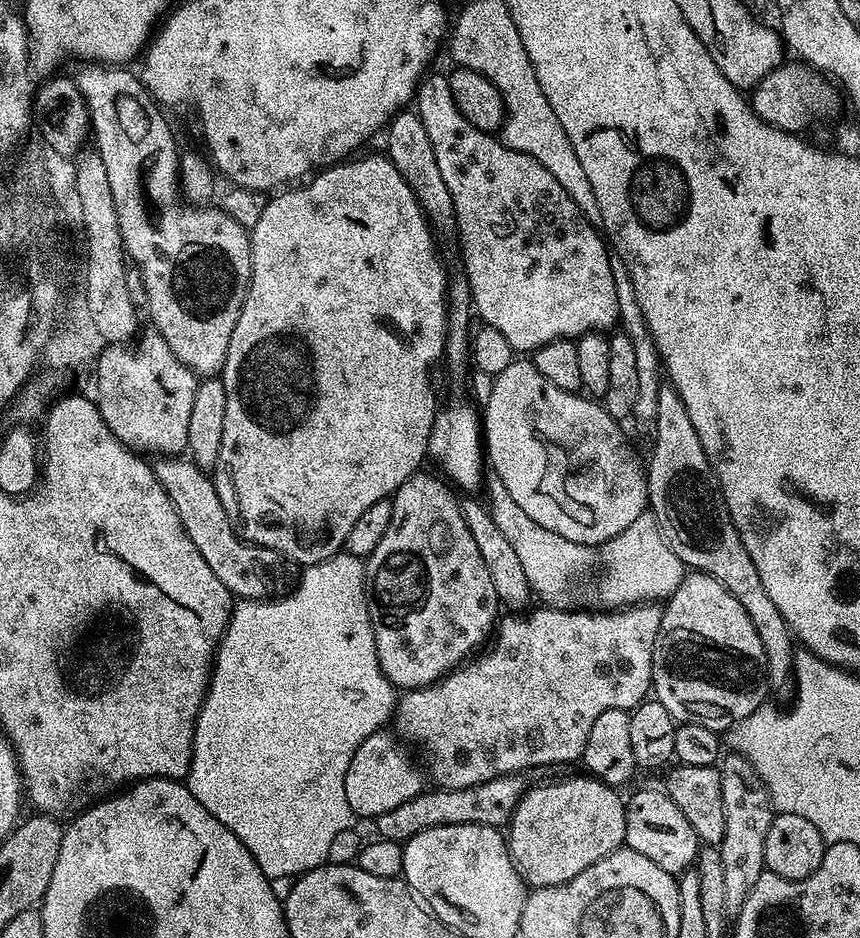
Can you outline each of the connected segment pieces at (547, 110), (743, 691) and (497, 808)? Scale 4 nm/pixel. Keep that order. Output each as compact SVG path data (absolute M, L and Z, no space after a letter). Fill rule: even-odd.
M523 44L516 50L518 52L514 54L500 52L502 56L496 56L492 70L481 68L479 71L504 97L505 117L500 127L501 139L508 148L526 153L535 158L540 165L546 166L550 174L558 179L558 184L574 199L575 205L586 214L587 220L591 224L601 225L601 210L586 170L583 169L578 156L574 153L574 146L570 143L569 135L562 129L557 114L538 83L529 52ZM560 144L566 144L566 146L560 146ZM536 152L542 152L542 154L536 154ZM544 158L550 158L550 160L544 160Z
M689 571L676 592L667 598L654 642L651 691L654 699L662 702L681 725L701 724L705 730L727 730L757 712L765 703L768 680L764 671L768 668L768 656L764 653L763 642L750 638L756 632L756 624L751 619L755 620L736 595L705 572Z
M501 773L470 787L462 787L460 790L441 788L425 790L410 801L378 816L374 822L379 830L377 833L381 839L403 842L414 833L438 825L480 824L505 827L526 790L524 778L521 773Z

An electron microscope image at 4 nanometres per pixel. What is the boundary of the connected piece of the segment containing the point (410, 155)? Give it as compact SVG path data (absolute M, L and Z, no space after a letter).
M401 109L389 121L387 132L386 155L398 172L402 174L403 180L410 186L411 192L416 196L428 222L435 227L450 224L455 217L453 199L450 198L445 178L439 173L438 162L434 157L433 143L427 137L426 128L422 125L420 116L414 110Z

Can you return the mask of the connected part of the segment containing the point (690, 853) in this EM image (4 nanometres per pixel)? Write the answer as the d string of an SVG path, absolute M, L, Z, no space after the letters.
M659 787L640 788L632 797L627 797L625 810L626 828L624 844L646 854L650 862L658 862L662 870L680 874L695 861L698 855L698 841L686 814L674 806L674 802Z

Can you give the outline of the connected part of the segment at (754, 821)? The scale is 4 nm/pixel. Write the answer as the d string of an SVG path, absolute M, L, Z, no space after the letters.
M728 754L725 760L724 758L725 756L718 764L722 806L726 814L726 834L718 846L722 858L722 870L726 873L728 883L752 885L766 871L764 867L766 838L774 823L772 798L768 795L760 775L750 766L746 757Z

